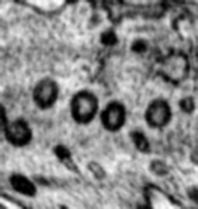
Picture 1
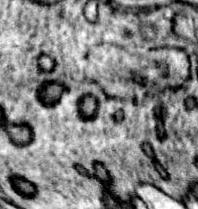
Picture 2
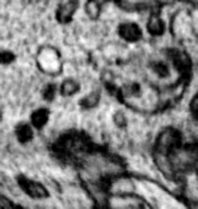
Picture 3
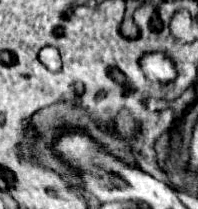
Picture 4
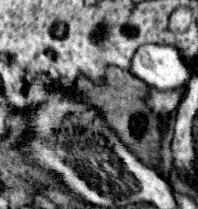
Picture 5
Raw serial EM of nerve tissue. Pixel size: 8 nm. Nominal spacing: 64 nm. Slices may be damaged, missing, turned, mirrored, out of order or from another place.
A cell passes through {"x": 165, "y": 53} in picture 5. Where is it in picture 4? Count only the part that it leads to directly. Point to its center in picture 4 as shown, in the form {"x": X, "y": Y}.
{"x": 157, "y": 67}

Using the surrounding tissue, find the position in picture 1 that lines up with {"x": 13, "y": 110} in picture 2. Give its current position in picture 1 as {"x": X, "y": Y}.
{"x": 12, "y": 108}

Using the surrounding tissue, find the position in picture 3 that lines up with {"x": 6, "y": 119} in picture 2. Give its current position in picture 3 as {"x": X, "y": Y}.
{"x": 5, "y": 117}

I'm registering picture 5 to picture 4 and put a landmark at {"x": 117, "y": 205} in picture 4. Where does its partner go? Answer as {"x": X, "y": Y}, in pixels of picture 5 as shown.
{"x": 117, "y": 205}

